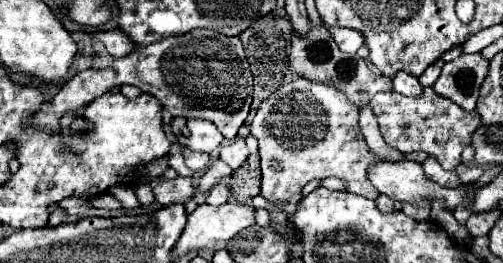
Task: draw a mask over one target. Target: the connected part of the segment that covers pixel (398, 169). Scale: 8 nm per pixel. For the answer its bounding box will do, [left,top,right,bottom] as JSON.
[368,160,466,210]

